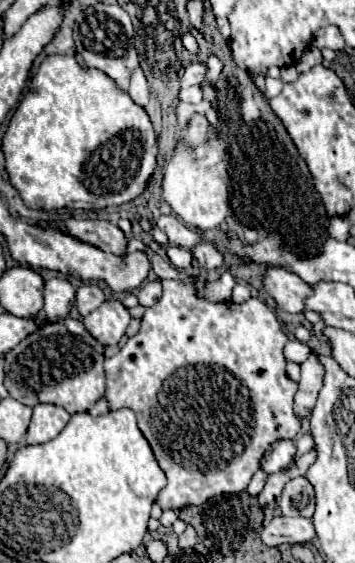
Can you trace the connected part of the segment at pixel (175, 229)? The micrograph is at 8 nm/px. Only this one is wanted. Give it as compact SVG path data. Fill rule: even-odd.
M161 215L157 219L157 227L167 233L169 243L177 247L195 247L201 241L201 233L197 229L187 229L175 215Z

